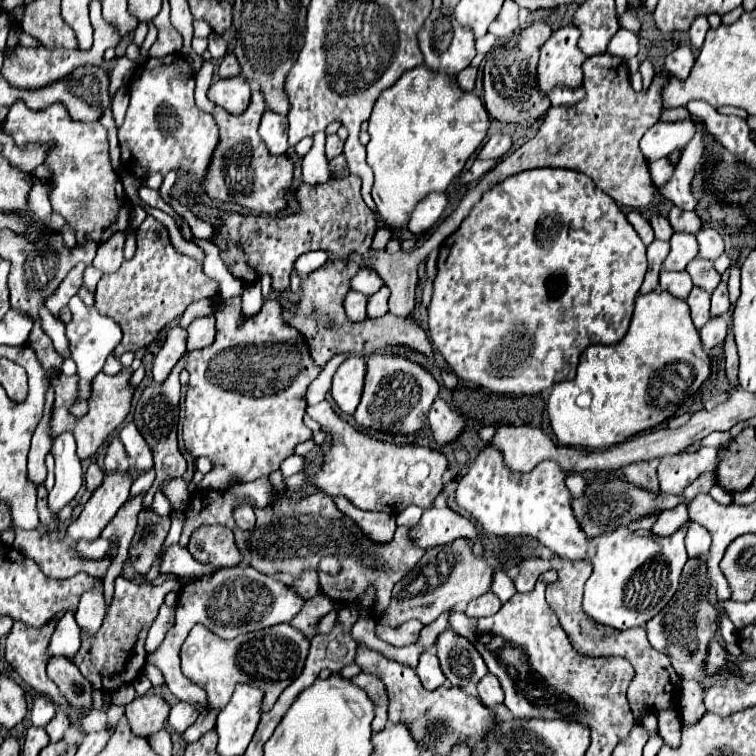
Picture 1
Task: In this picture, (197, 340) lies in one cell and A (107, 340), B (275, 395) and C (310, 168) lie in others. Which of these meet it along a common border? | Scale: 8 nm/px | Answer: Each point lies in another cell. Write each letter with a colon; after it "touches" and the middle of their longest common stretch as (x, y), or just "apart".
A: apart
B: touches (214, 337)
C: apart

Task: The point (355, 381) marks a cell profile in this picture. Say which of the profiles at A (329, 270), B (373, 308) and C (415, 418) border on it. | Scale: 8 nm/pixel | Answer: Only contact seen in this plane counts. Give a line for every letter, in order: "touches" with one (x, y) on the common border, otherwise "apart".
A: touches (357, 355)
B: apart
C: touches (363, 387)

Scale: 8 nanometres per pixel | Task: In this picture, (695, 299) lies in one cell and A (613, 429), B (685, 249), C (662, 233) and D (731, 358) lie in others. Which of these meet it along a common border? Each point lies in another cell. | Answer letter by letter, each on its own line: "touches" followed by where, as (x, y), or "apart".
A: touches (690, 315)
B: apart
C: apart
D: apart

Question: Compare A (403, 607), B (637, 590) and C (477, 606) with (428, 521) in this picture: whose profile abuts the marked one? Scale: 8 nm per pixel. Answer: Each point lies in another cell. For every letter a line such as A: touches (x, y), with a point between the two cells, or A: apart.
A: touches (458, 539)
B: touches (473, 521)
C: apart

